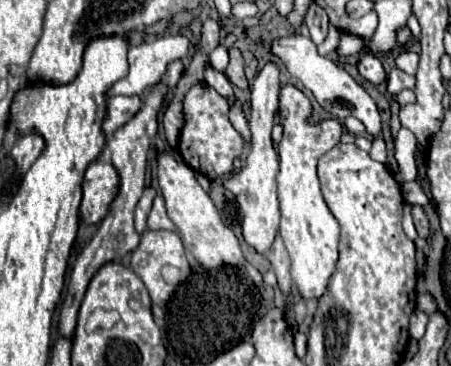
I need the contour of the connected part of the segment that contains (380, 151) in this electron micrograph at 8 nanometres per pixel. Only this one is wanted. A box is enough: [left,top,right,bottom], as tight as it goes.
[369,136,387,162]

